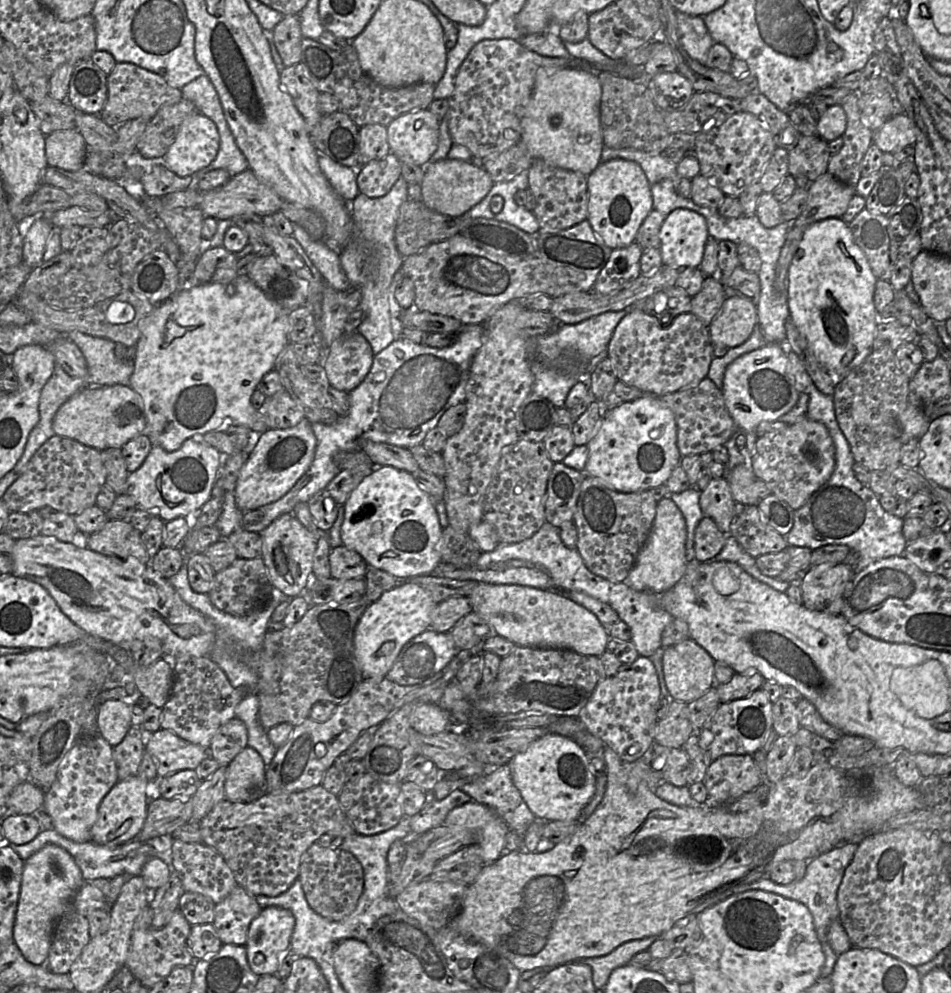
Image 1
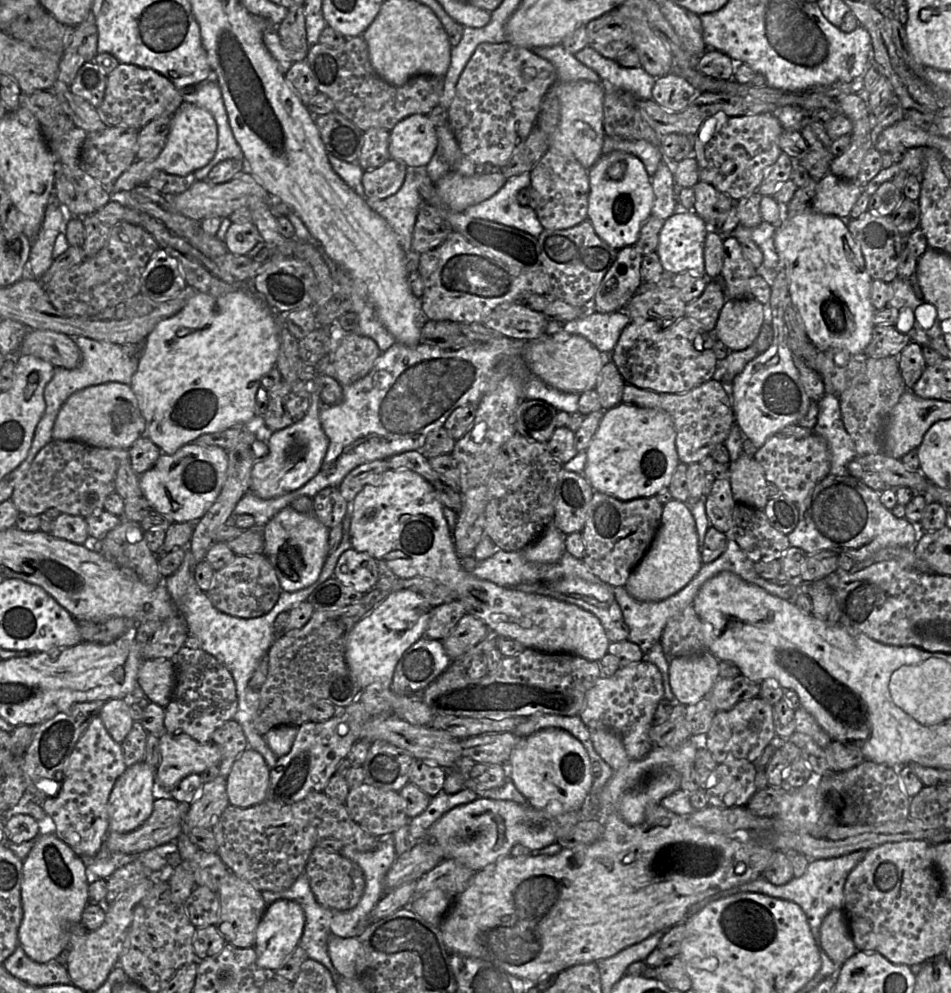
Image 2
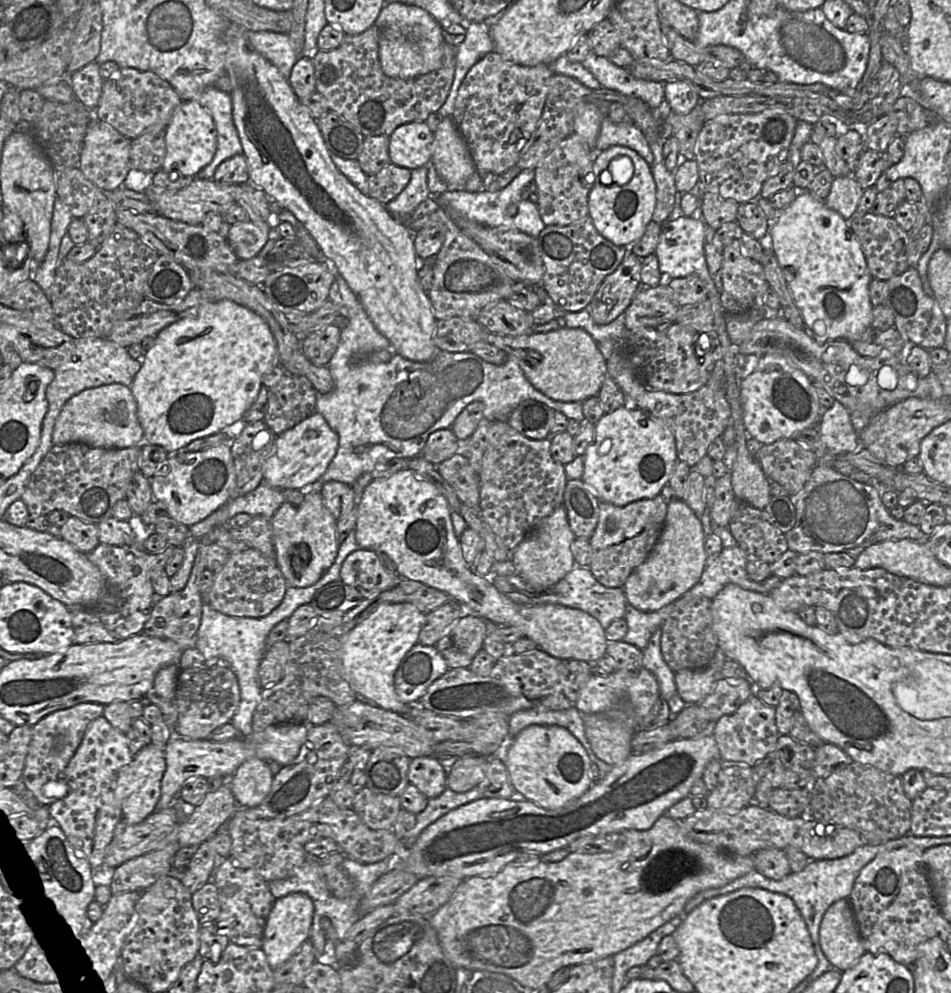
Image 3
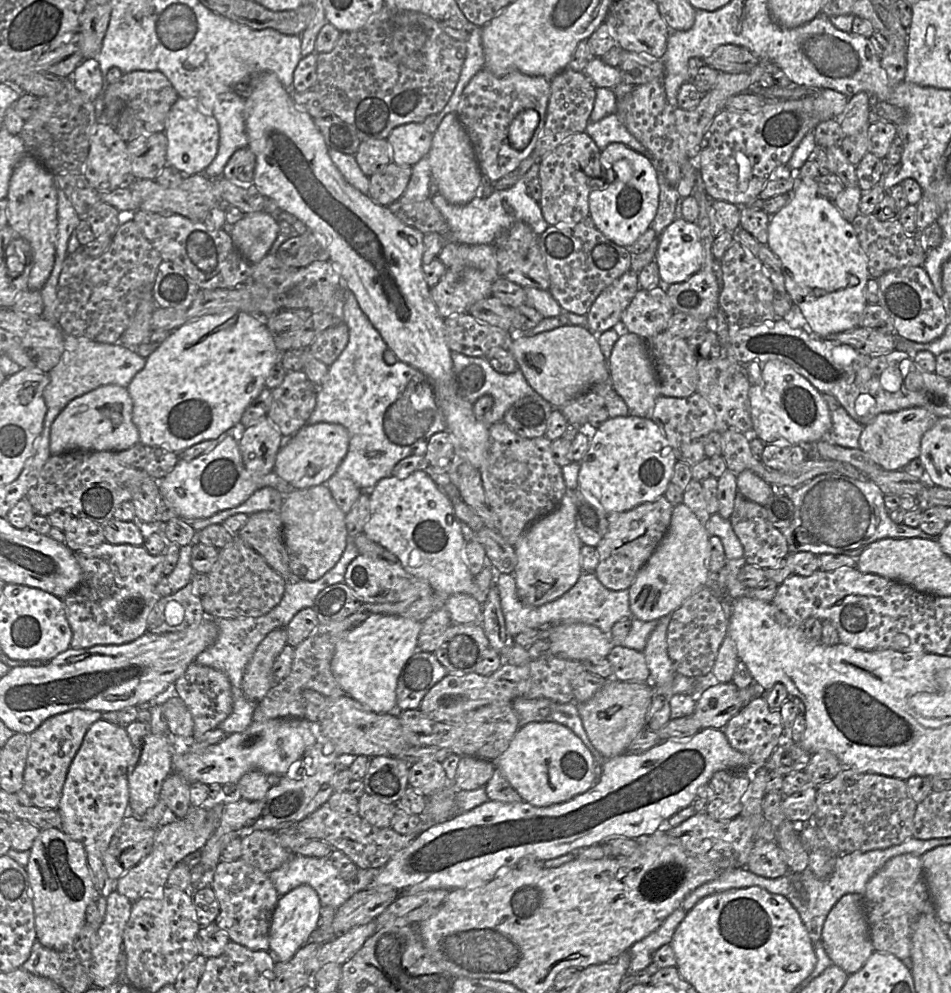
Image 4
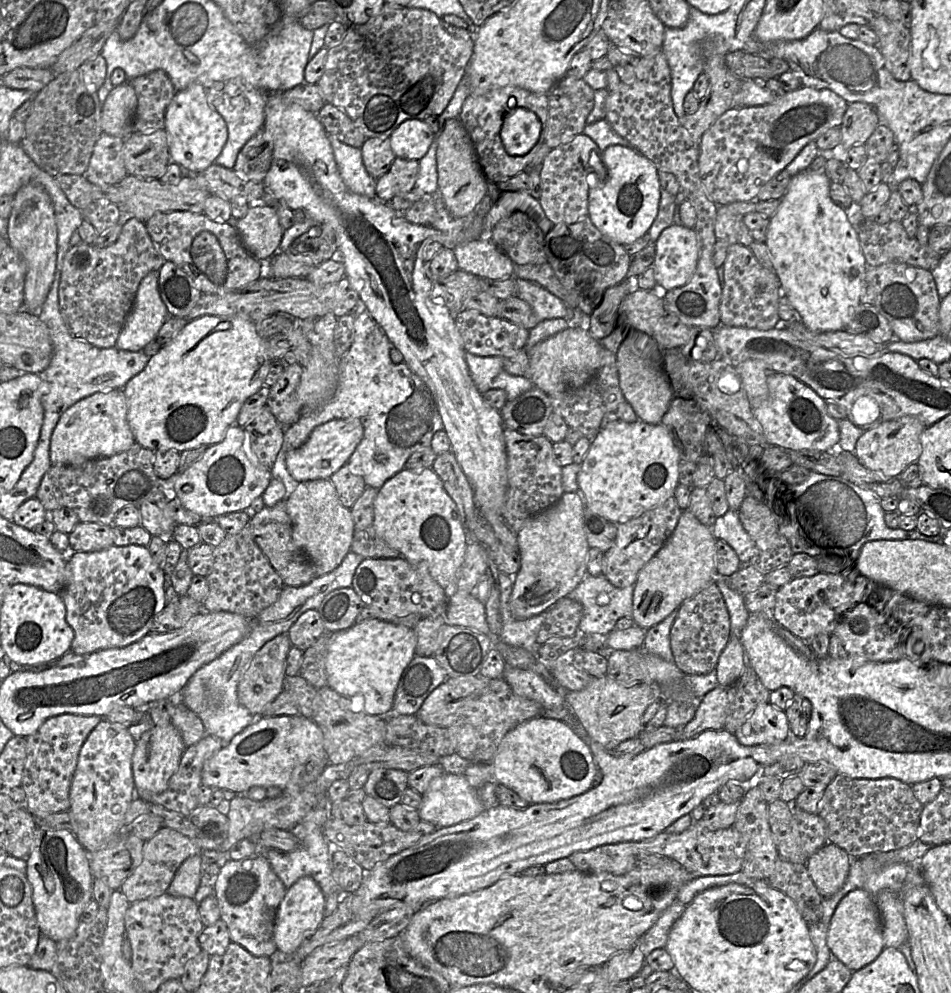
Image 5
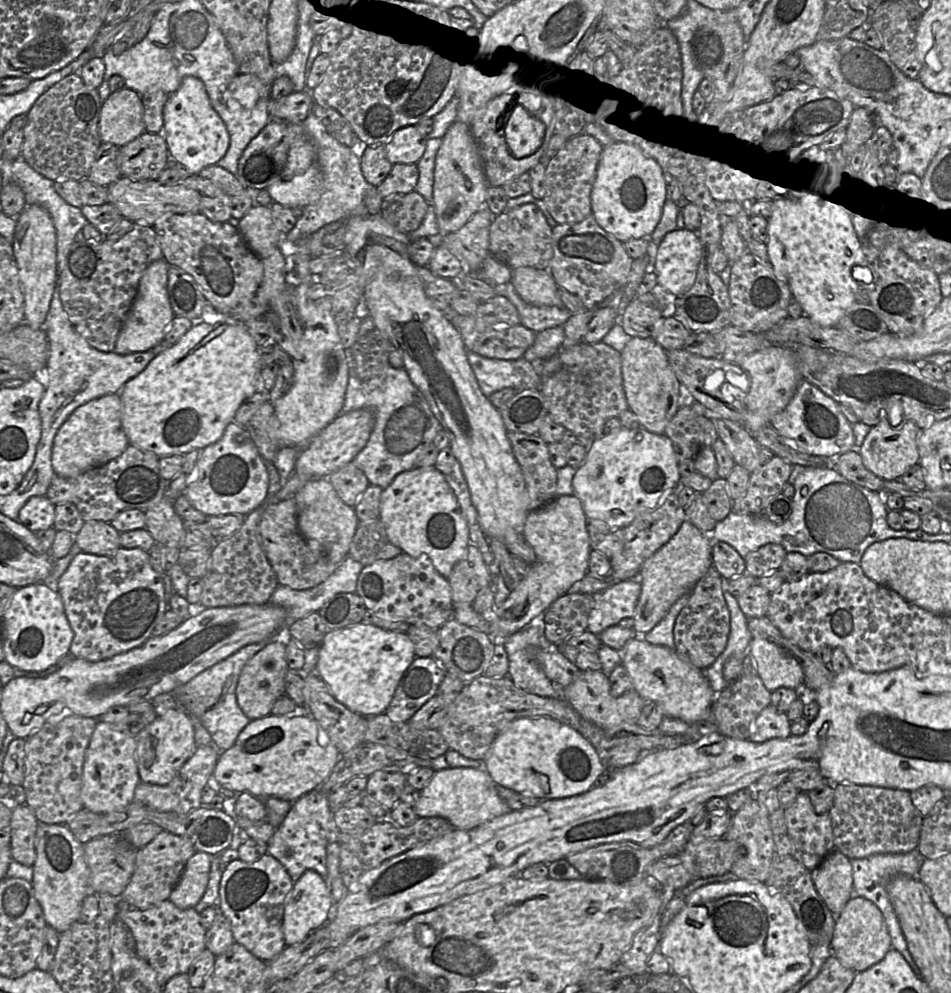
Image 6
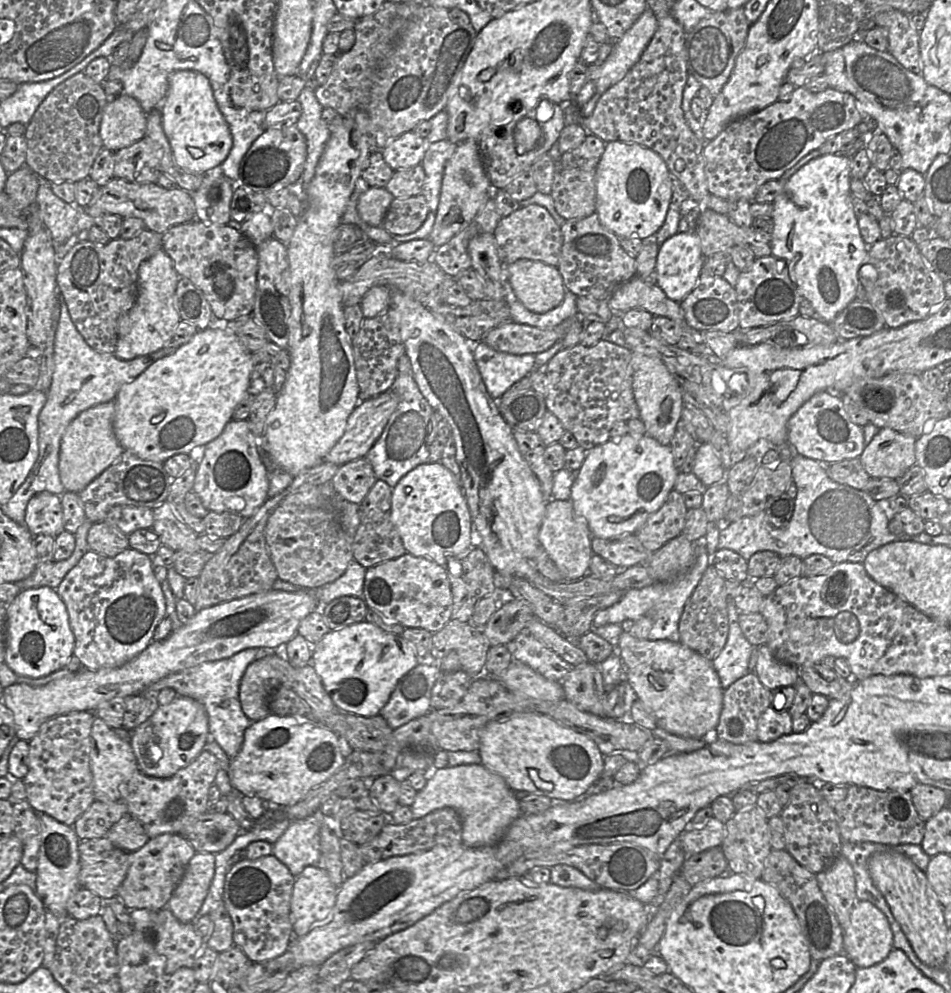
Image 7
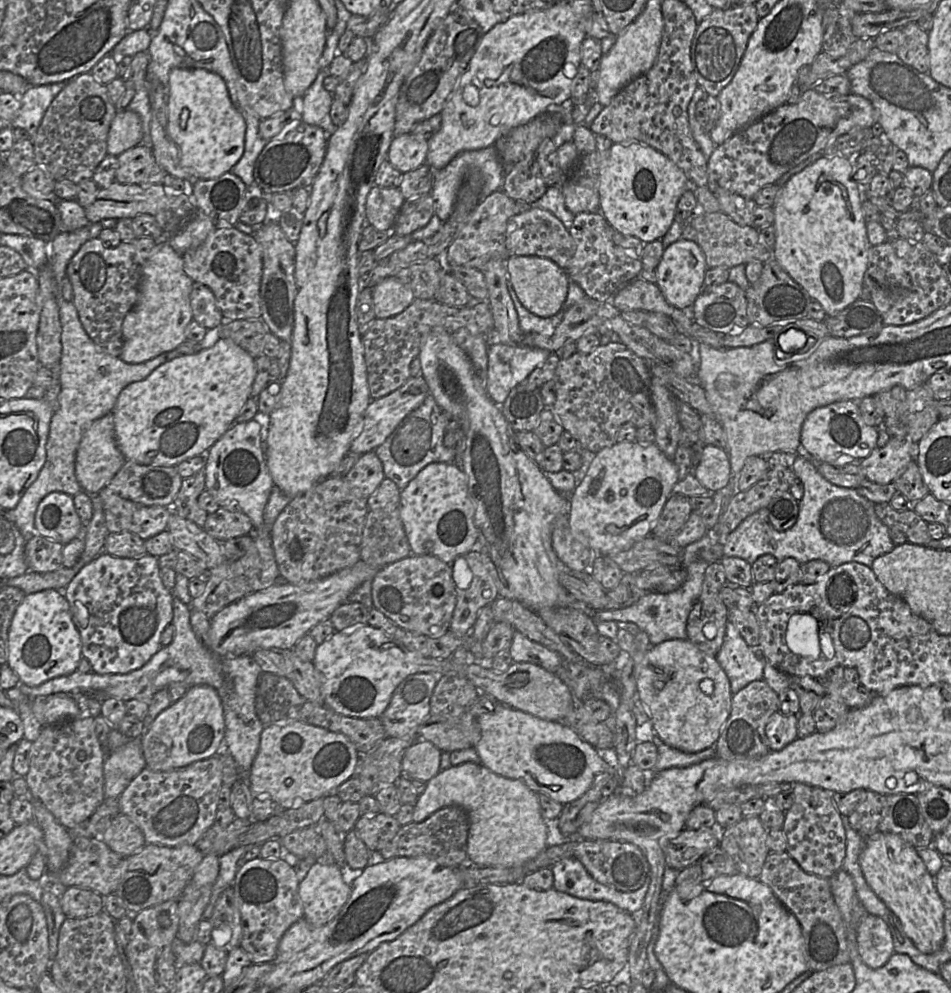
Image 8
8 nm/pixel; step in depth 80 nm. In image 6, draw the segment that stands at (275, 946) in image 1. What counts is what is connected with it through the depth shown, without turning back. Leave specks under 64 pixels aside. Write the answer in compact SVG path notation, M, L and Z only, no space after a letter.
M306 870L293 884L283 914L283 935L286 946L302 942L311 932L325 925L332 917L335 902L326 880L314 870Z

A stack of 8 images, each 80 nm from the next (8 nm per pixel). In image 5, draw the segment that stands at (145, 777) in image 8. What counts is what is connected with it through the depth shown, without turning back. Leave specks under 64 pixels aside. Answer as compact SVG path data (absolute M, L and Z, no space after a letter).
M207 734L198 743L187 747L167 789L151 797L149 802L188 815L198 806L197 795L199 787L203 785L202 771L205 763L223 746L219 738Z

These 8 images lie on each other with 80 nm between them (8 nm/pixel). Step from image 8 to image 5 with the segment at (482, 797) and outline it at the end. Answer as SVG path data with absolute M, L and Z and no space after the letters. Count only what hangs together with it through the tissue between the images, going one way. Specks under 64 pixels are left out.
M444 772L441 776L434 778L426 792L422 794L422 802L417 809L420 819L441 828L478 816L486 808L477 796L477 789L470 786L464 775Z

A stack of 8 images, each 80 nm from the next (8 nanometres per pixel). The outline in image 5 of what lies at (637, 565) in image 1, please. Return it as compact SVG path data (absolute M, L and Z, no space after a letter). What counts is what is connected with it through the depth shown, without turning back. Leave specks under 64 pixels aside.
M688 510L682 511L672 535L637 575L632 604L635 624L646 630L653 627L699 590L717 581L715 541L709 527L700 523Z

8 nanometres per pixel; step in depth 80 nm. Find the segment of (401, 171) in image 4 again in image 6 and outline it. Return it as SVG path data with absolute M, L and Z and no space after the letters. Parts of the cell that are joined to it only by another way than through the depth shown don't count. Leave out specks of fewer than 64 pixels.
M393 164L390 173L376 190L383 199L395 194L406 194L415 190L418 178L417 164Z

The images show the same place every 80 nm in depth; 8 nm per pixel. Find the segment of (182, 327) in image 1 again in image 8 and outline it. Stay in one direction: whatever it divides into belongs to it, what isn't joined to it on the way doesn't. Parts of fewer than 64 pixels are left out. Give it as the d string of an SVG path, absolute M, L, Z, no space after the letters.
M220 338L211 347L183 355L154 369L145 379L130 383L112 409L116 445L126 461L141 465L176 467L181 462L209 452L233 425L249 399L256 376L254 358L231 339Z

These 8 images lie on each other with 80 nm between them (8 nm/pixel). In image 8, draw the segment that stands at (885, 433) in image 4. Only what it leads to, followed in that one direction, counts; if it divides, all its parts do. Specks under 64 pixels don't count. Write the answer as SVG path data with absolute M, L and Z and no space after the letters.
M890 437L883 447L876 447L860 461L866 479L877 484L893 483L913 461L911 443L903 438Z

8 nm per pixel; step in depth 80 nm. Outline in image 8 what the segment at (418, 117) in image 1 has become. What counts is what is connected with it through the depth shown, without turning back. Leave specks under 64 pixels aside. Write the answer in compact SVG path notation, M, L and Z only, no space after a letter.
M409 132L394 136L387 159L398 171L406 173L426 164L428 149L427 139Z

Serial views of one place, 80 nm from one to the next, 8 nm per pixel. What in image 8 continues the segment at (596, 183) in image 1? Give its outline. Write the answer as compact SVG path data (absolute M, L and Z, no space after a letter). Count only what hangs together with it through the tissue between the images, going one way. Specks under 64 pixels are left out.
M637 140L613 143L599 172L599 212L618 232L652 242L669 230L681 195L696 188L674 162L649 145Z

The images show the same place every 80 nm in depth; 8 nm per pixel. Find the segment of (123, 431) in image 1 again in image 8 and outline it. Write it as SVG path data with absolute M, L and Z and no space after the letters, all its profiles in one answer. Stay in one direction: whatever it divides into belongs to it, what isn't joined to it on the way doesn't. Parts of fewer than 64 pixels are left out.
M108 413L92 422L83 433L79 443L76 452L75 475L82 491L89 495L98 494L112 480L125 461L116 445L113 415Z

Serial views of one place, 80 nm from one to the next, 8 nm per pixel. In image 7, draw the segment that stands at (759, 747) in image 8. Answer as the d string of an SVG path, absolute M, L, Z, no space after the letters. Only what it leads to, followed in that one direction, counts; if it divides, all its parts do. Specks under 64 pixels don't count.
M748 673L724 690L723 706L713 737L733 744L746 744L757 740L757 724L762 713L771 707L771 693L762 685L755 673Z

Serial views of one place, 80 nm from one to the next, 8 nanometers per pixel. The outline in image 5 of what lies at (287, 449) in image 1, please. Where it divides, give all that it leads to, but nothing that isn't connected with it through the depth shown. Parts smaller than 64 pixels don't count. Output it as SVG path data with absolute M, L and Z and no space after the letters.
M357 418L335 419L317 426L300 447L286 453L285 465L289 474L298 483L329 479L346 465L363 433L363 425Z

